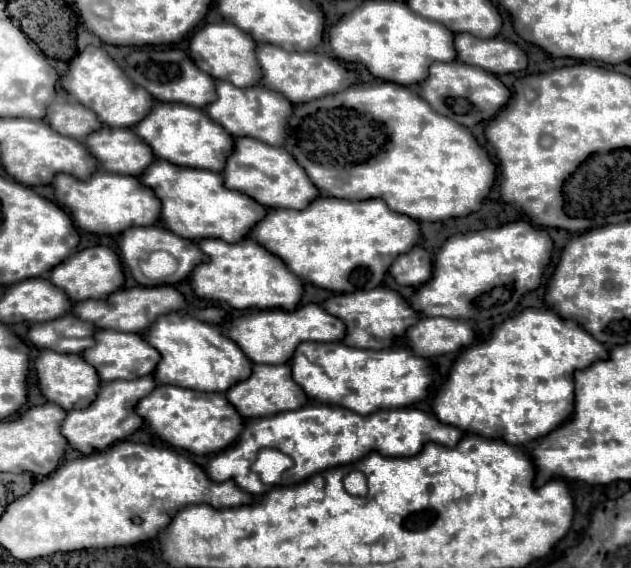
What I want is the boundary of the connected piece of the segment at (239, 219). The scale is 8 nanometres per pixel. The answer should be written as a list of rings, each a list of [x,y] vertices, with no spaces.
[[[155,160],[139,176],[141,184],[151,188],[161,200],[161,226],[187,240],[225,238],[225,242],[239,242],[265,216],[265,208],[243,192],[223,186],[221,174],[211,170],[183,168],[167,160]]]

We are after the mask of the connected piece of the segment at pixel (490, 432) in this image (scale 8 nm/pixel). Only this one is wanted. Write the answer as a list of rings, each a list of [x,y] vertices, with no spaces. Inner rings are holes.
[[[527,308],[517,316],[503,320],[491,336],[475,342],[455,360],[447,380],[439,386],[433,400],[433,414],[439,422],[449,422],[467,434],[485,434],[487,438],[505,438],[513,446],[533,442],[561,422],[565,422],[573,410],[573,372],[591,366],[595,360],[605,358],[603,344],[593,340],[573,320],[563,320],[555,310]]]

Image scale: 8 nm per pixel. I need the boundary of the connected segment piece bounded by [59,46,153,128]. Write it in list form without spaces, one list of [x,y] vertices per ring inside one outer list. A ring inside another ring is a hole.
[[[85,46],[69,60],[69,70],[61,74],[59,84],[71,98],[93,110],[101,124],[111,128],[135,126],[153,106],[151,94],[143,88],[133,86],[133,82],[123,74],[123,70],[107,56],[107,52],[95,46]]]

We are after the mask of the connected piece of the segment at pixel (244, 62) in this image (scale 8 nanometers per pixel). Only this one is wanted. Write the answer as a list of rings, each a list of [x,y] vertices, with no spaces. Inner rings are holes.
[[[217,22],[207,24],[205,28],[197,30],[189,40],[189,56],[201,70],[205,70],[215,80],[227,80],[237,88],[249,88],[255,86],[261,78],[261,70],[255,60],[255,40],[233,26],[231,22]]]

